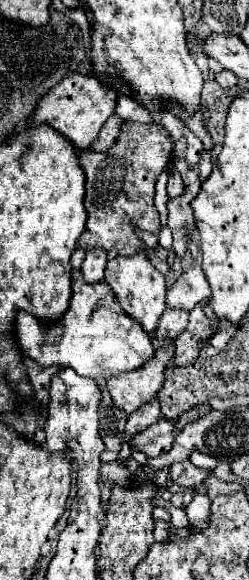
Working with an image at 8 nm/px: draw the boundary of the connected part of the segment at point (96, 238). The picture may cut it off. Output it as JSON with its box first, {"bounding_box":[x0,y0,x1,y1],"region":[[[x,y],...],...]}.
{"bounding_box":[78,122,174,256],"region":[[[124,122],[120,126],[120,136],[106,152],[78,152],[78,160],[86,176],[84,206],[88,212],[86,230],[80,238],[82,248],[116,248],[120,256],[132,256],[146,248],[134,234],[134,228],[142,228],[154,234],[160,232],[160,220],[154,208],[154,184],[164,170],[170,170],[172,148],[174,142],[170,142],[170,134],[166,134],[160,124]]]}

